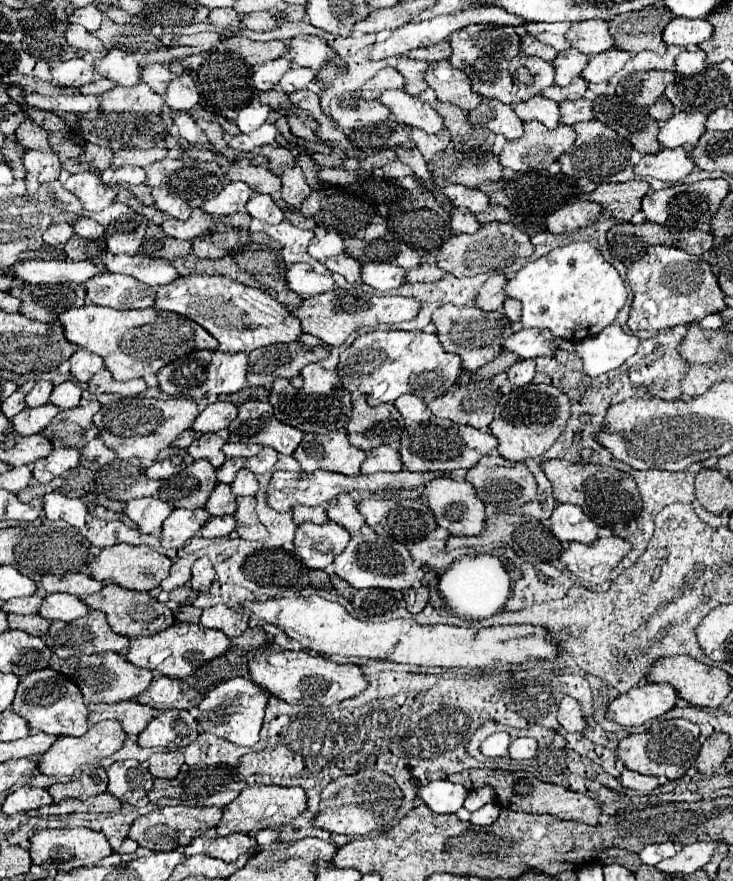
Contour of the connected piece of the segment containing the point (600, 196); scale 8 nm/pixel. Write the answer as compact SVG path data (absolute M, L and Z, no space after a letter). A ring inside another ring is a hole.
M644 180L634 182L608 182L600 184L590 200L602 204L604 212L618 222L630 222L630 218L642 208L642 198L648 194L650 184Z

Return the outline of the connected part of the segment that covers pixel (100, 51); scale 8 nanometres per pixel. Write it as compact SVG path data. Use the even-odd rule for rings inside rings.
M70 24L70 26L66 28L64 36L66 36L66 40L68 40L70 46L82 48L82 50L90 52L90 56L92 56L94 60L102 60L102 56L106 56L106 52L108 52L108 48L106 48L94 34L90 34L90 30L86 30L86 28L82 28L82 26L72 26L72 24Z

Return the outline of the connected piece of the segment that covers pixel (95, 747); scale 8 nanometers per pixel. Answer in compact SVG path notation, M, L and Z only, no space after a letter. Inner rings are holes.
M104 720L104 722L98 722L98 724L92 724L90 730L84 734L84 736L78 736L78 738L60 738L56 740L56 744L42 754L40 758L40 772L48 774L48 776L72 776L76 772L76 768L80 768L82 764L88 764L88 762L94 762L94 760L102 760L102 758L108 758L112 756L114 752L118 752L126 742L126 732L122 732L122 726L118 724L118 720Z

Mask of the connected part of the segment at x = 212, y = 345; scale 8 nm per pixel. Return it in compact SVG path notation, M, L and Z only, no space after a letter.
M86 304L58 316L70 342L104 358L104 366L116 380L146 378L192 350L218 350L218 342L194 320L164 310L112 310Z

